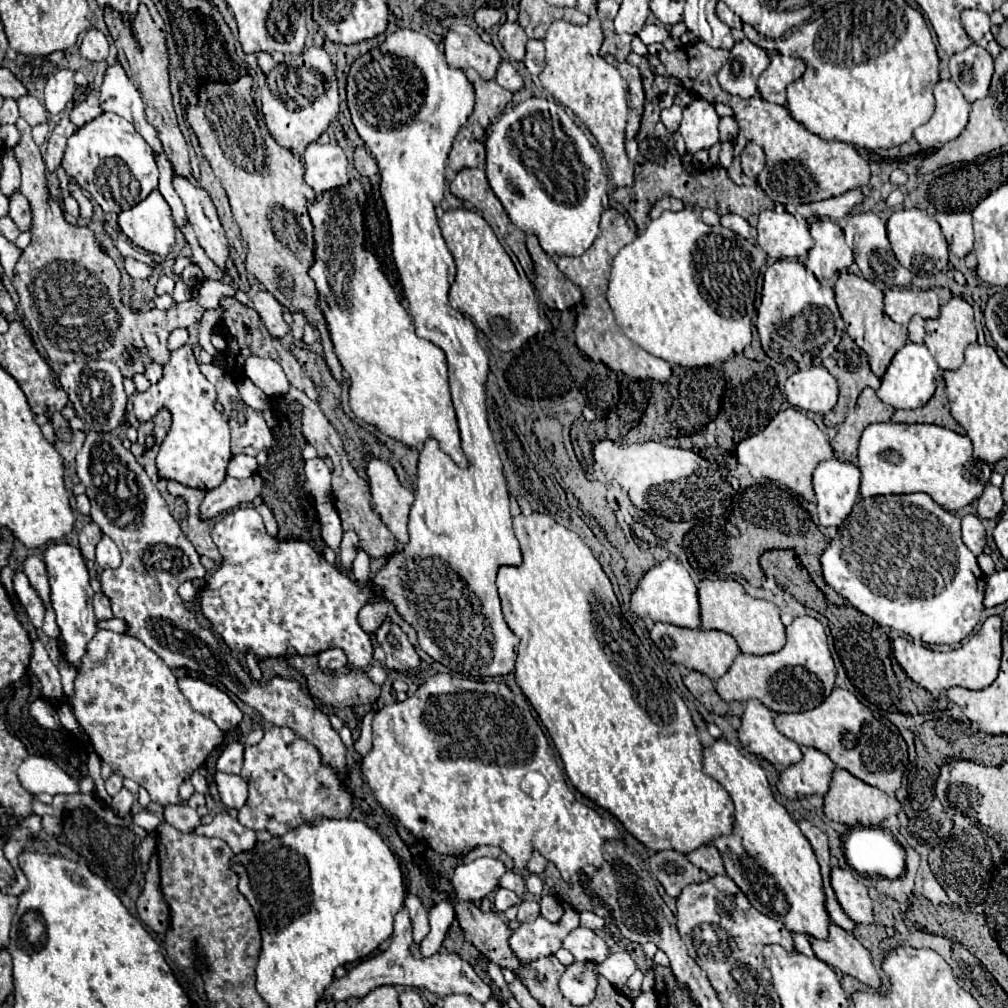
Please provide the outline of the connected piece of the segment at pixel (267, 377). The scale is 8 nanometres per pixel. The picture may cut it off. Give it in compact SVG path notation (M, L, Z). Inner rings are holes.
M251 356L245 362L245 376L259 386L267 396L283 396L289 388L289 380L283 368L271 358Z

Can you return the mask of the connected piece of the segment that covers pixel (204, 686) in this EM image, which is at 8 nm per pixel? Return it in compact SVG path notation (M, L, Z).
M185 676L185 678L179 678L179 688L181 688L185 700L191 704L191 708L203 716L209 714L209 718L221 730L235 728L241 722L243 714L237 708L237 704L215 684Z

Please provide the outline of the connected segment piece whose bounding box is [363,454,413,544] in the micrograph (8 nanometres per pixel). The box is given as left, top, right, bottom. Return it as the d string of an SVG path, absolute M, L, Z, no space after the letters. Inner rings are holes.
M365 454L363 462L365 462L373 510L379 514L379 518L389 528L389 532L401 544L407 544L409 542L407 518L409 518L409 508L413 504L413 492L399 484L397 474L389 462L375 458L371 454Z

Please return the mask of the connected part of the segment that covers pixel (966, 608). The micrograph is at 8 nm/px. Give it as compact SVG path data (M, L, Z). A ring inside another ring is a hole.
M927 494L873 496L857 500L853 512L823 552L821 564L825 582L879 626L899 630L925 644L957 644L971 634L984 609L986 578L975 556L983 552L985 544L985 528L977 516L969 514L959 522Z

